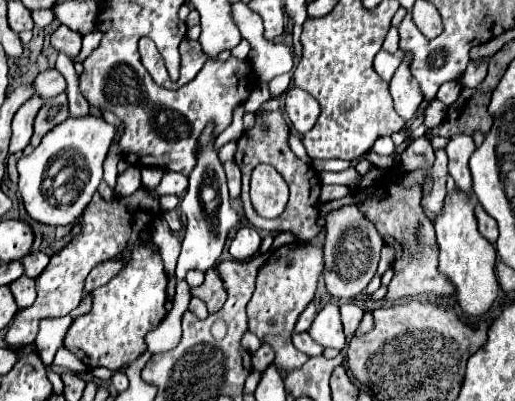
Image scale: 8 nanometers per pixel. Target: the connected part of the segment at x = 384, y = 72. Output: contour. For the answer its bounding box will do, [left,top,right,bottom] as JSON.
[375,49,401,81]

